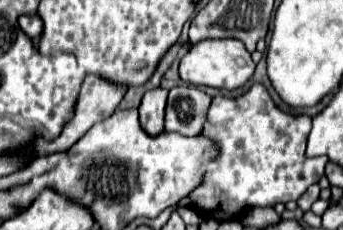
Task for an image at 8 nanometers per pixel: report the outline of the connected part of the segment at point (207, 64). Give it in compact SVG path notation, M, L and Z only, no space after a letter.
M205 39L193 43L185 57L179 61L179 77L193 85L209 85L221 89L237 89L245 85L255 71L255 63L251 53L247 53L245 45L239 39Z

